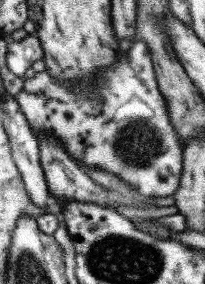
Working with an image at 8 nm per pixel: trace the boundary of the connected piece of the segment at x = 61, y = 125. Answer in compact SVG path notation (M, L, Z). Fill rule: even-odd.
M143 40L122 45L117 61L106 68L100 68L96 75L97 85L95 89L89 85L89 90L87 81L79 81L71 88L55 81L55 77L51 77L45 71L26 75L22 79L23 86L16 98L19 102L19 112L25 116L33 136L37 137L39 132L49 136L55 134L55 138L72 161L79 160L87 168L102 169L107 174L113 174L139 196L159 198L173 195L181 176L182 148L177 139L177 131L169 121L165 99L157 89L149 48Z

